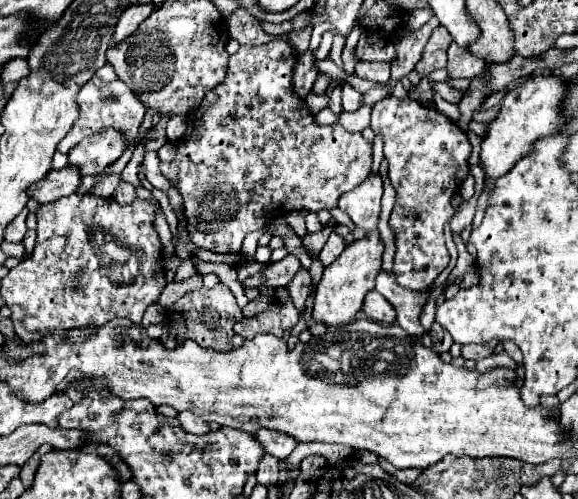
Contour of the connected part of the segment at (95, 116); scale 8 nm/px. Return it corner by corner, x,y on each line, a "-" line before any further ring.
90,80
90,82
86,82
86,86
82,86
76,102
80,106
80,118
74,122
70,132
58,144
58,150
62,154
68,154
70,148
74,148
80,140
84,140
84,138
88,138
88,136
92,136
92,134
96,134
104,128
114,128
120,134
124,134
128,146
138,138
138,130
140,130
140,124
144,120
146,106
122,80
116,80
116,82
110,82
110,84

